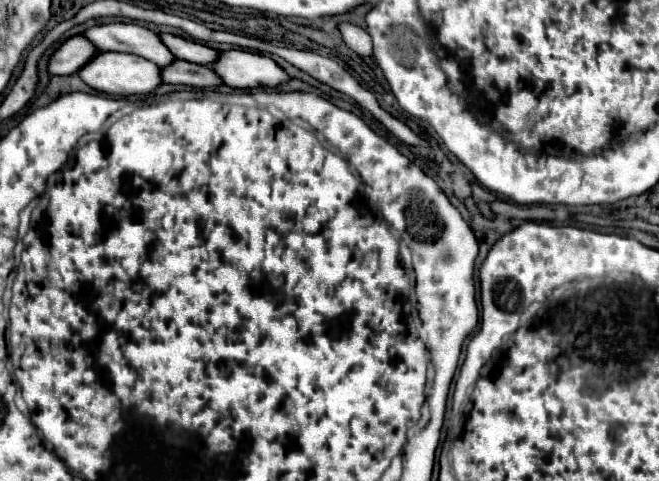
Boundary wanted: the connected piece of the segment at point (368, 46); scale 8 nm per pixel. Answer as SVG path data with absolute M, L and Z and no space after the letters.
M341 24L339 30L343 34L345 44L351 50L355 50L361 56L373 56L373 40L371 40L371 36L363 28L357 28L353 24Z

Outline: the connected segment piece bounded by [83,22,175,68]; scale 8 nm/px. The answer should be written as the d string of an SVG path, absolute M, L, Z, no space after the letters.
M111 22L103 26L89 28L83 36L89 36L93 44L97 44L99 50L103 52L129 52L137 54L145 60L155 62L159 68L165 68L173 64L175 56L171 50L161 42L161 38L151 32L145 26L139 26L135 22Z

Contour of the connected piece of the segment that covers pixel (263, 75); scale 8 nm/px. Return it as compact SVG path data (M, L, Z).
M247 50L221 52L223 64L211 66L227 86L233 88L277 88L291 80L291 76L277 66L269 56Z

